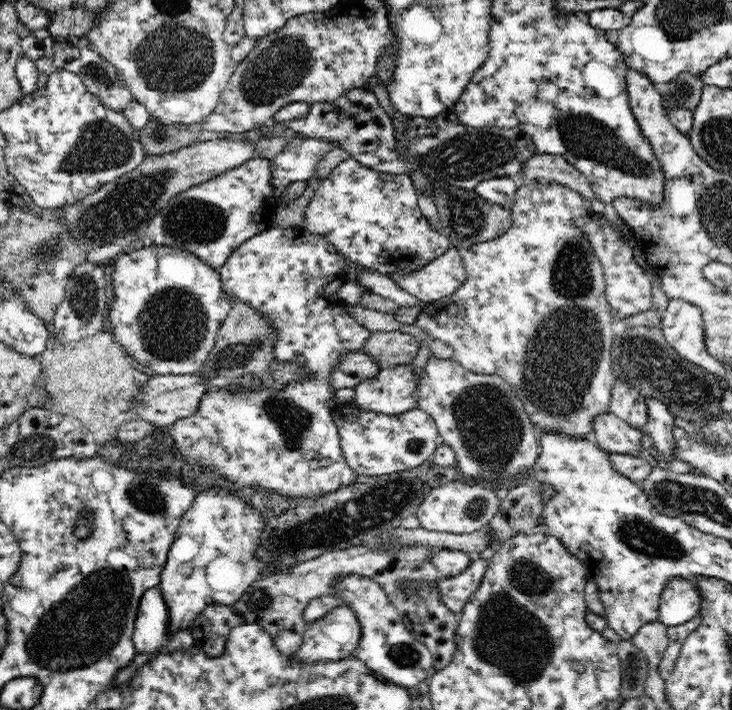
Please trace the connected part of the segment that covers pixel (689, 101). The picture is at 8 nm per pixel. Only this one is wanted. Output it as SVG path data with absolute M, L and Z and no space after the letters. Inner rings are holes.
M682 72L672 82L655 84L662 95L662 106L665 112L672 106L690 109L693 111L700 102L700 97L705 87L700 75Z

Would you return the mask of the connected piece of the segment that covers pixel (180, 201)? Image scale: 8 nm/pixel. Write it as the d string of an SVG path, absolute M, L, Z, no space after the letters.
M256 156L232 170L225 171L224 174L218 174L217 178L209 179L206 183L197 183L196 187L190 187L189 190L171 199L169 204L151 219L146 227L144 239L152 245L186 250L200 258L200 261L218 269L231 257L236 248L240 248L244 242L259 235L263 230L274 226L278 201L273 196L271 181L270 161Z

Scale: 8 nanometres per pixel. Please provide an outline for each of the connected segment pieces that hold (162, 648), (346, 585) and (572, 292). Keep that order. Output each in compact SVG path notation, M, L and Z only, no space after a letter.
M159 587L148 589L140 599L131 639L138 653L185 651L195 644L189 627L174 630L170 626L170 610Z
M348 575L340 577L333 590L339 592L350 610L355 611L362 626L362 637L351 657L364 663L376 676L406 690L421 685L422 681L428 680L436 672L433 669L434 657L430 649L412 636L402 623L396 607L378 583L366 577Z
M536 181L517 188L515 200L510 207L512 226L502 236L494 240L480 242L472 248L461 251L466 276L464 284L454 294L449 294L446 298L425 303L415 321L415 326L430 334L432 338L449 344L454 349L453 358L466 370L476 374L495 374L502 377L523 402L523 407L528 413L530 421L536 424L534 428L542 430L542 432L564 434L564 436L578 437L578 439L586 438L596 443L594 420L599 414L610 412L609 402L617 376L611 365L612 338L615 338L615 334L612 333L614 319L610 316L610 308L606 300L604 271L600 261L593 254L588 238L580 232L580 229L576 228L576 225L573 225L574 219L589 214L591 206L592 202L584 199L584 196L560 183Z

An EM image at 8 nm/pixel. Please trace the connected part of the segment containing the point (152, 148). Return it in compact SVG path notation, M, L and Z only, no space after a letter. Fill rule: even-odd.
M150 118L140 129L139 139L147 155L161 155L200 142L201 123L196 125L162 125Z

